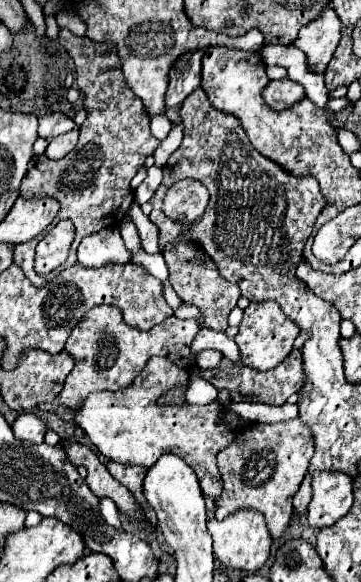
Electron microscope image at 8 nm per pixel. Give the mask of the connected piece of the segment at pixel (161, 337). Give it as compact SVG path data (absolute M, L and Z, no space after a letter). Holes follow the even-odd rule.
M107 304L93 306L83 316L83 320L77 322L77 326L71 330L65 342L65 352L75 360L75 366L69 372L65 386L59 394L61 404L65 408L77 410L77 406L81 406L91 392L121 390L123 386L133 382L133 378L143 370L145 362L151 356L165 356L181 368L193 368L193 358L189 356L189 344L197 334L197 330L199 324L195 320L181 320L177 316L171 316L165 322L153 326L151 330L139 332L137 328L131 328L123 322L123 316L117 308ZM113 338L117 348L115 358L113 358Z

